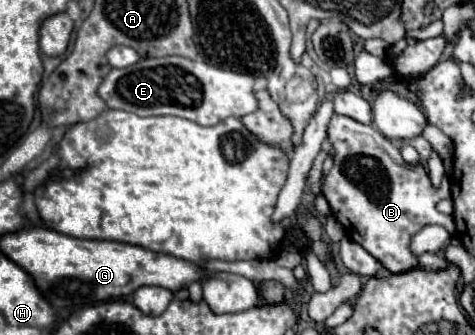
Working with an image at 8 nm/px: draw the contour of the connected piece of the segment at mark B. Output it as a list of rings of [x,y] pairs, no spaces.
[[[333,115],[329,121],[329,141],[335,147],[335,165],[323,179],[323,195],[331,205],[335,219],[345,227],[345,235],[369,251],[391,273],[401,273],[417,265],[409,251],[411,237],[425,225],[437,223],[455,227],[453,217],[441,215],[435,205],[451,197],[449,181],[439,189],[431,185],[423,165],[407,165],[399,147],[373,125],[363,125],[345,115]]]

